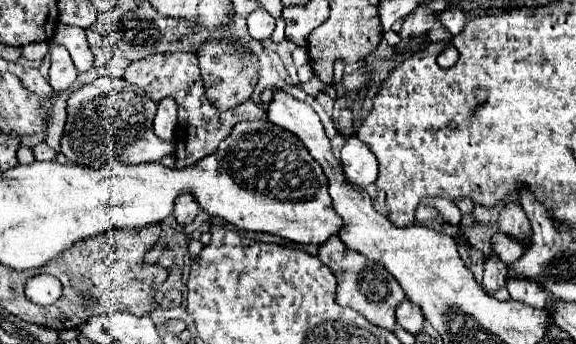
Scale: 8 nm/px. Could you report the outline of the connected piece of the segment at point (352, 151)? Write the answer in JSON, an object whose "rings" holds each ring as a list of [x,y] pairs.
{"rings":[[[350,136],[342,148],[342,166],[346,180],[352,186],[366,188],[378,178],[378,160],[372,150],[360,142],[356,136]]]}

